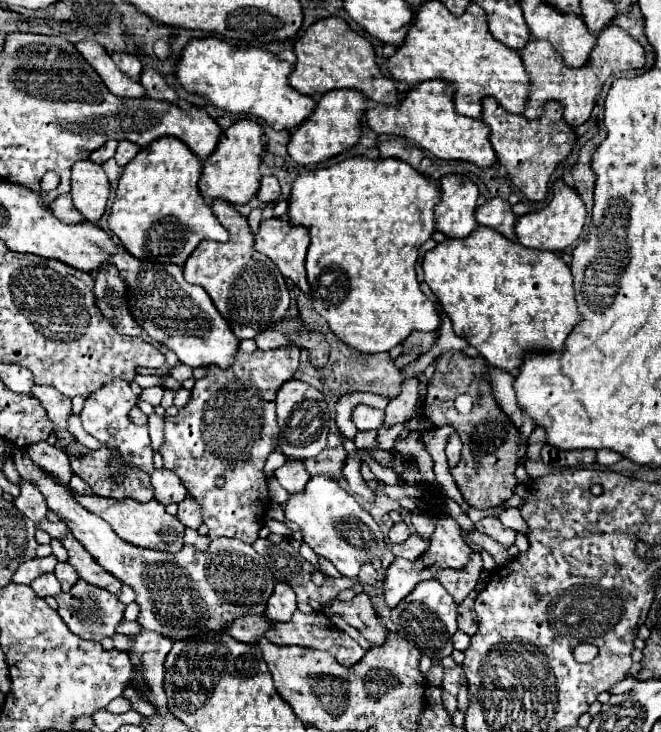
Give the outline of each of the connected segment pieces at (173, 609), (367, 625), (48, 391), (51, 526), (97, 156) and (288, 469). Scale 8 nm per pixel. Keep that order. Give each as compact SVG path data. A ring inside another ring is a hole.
M15 451L13 461L21 477L33 479L37 483L47 501L47 507L63 517L75 539L93 555L93 559L135 591L135 603L141 607L137 623L143 625L143 629L161 633L171 641L183 641L193 639L205 631L225 631L237 617L265 613L267 599L273 593L275 577L253 545L227 537L213 539L205 553L197 551L193 545L183 545L183 549L177 553L131 545L119 539L101 517L83 509L71 495L69 487L63 487L47 473L41 473L41 469L33 465L25 451Z
M365 593L355 595L353 601L335 601L331 603L331 607L327 611L323 611L325 615L339 615L343 617L349 625L353 625L357 631L361 631L361 635L371 643L371 645L381 645L387 641L387 629L383 627L383 623L375 617L375 609L369 601L369 597Z
M35 385L31 389L31 395L37 397L37 401L41 401L41 405L45 407L45 411L47 411L49 419L53 421L55 431L59 435L59 445L65 449L73 441L73 435L69 431L65 431L67 419L71 415L71 399L63 397L53 387L41 387L41 385Z
M43 519L41 523L37 523L35 527L37 527L37 529L43 529L43 531L49 533L51 537L61 537L63 533L69 533L69 529L65 527L65 523L51 523L51 521L47 521L47 519Z
M111 139L111 141L107 141L103 147L99 147L97 151L93 151L89 159L95 161L95 163L105 163L107 159L111 159L111 157L115 155L115 149L117 149L117 141Z
M289 459L283 467L279 467L275 471L275 477L287 493L301 493L309 481L309 473L305 471L305 465L293 459Z

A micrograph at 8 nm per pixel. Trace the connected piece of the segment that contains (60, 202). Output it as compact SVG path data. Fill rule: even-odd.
M69 193L57 197L57 199L49 205L49 209L51 209L53 215L55 215L59 221L63 221L63 223L81 223L81 221L85 221L85 219L81 217L81 213L73 207L73 201L71 201L71 195L69 195Z

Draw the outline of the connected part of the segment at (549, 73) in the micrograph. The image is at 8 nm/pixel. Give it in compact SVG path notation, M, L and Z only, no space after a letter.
M609 25L601 31L597 45L591 53L591 59L585 67L565 69L565 65L561 65L561 57L557 57L557 53L553 53L553 47L549 45L549 41L537 41L537 39L527 43L527 47L521 51L521 57L523 57L525 69L531 77L531 97L529 97L529 103L527 103L527 109L523 115L527 119L541 117L545 103L555 99L565 105L565 121L571 127L579 127L591 117L591 111L599 99L599 93L611 75L645 67L645 49L627 31L623 31L615 25Z

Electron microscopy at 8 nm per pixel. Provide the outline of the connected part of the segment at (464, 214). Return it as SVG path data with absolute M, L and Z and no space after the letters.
M447 175L439 183L441 199L435 205L435 229L447 237L467 237L475 227L479 189L461 175Z

